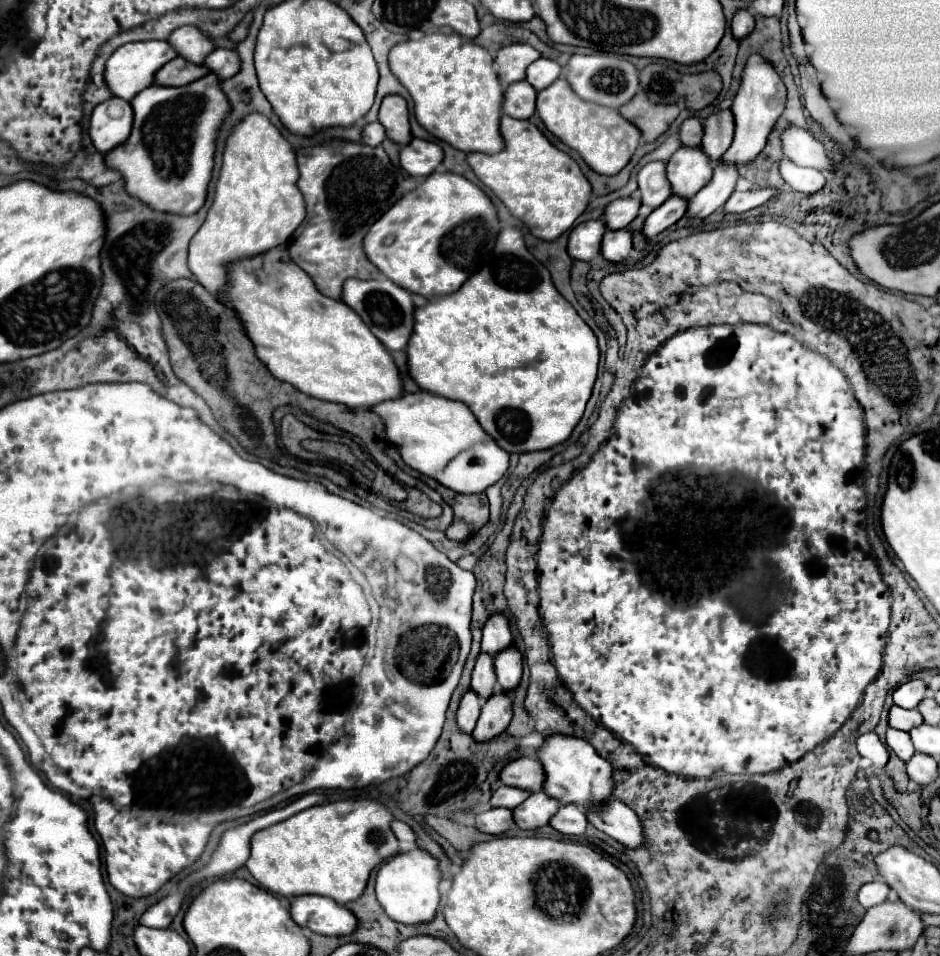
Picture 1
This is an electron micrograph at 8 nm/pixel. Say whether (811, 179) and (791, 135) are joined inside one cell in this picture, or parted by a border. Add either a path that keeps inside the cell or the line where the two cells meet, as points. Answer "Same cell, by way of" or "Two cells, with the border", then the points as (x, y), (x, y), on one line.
Two cells, with the border (783, 156), (786, 156), (790, 161), (796, 162), (796, 165), (813, 167), (825, 173)

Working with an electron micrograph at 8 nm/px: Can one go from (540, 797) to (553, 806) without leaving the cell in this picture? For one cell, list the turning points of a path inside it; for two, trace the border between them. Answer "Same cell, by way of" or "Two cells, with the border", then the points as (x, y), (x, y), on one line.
Same cell, by way of (544, 806)

